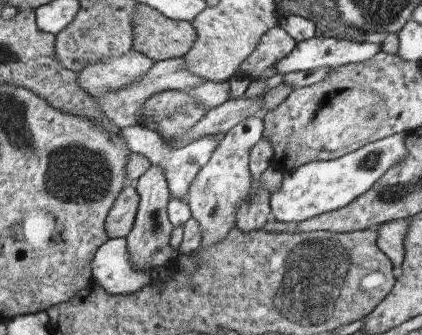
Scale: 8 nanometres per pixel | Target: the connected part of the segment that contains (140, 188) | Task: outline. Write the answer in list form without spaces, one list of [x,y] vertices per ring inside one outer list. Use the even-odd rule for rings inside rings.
[[[149,166],[144,174],[136,179],[135,191],[139,196],[137,211],[130,232],[126,239],[126,250],[129,252],[130,268],[134,272],[144,272],[169,263],[179,252],[173,251],[169,245],[169,236],[173,226],[167,219],[167,202],[170,196],[167,182],[159,166]]]

